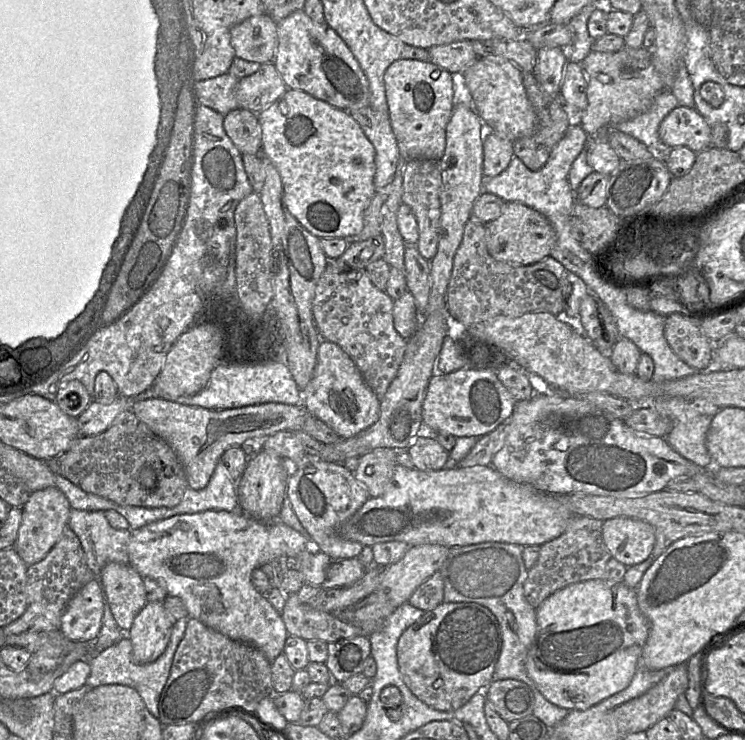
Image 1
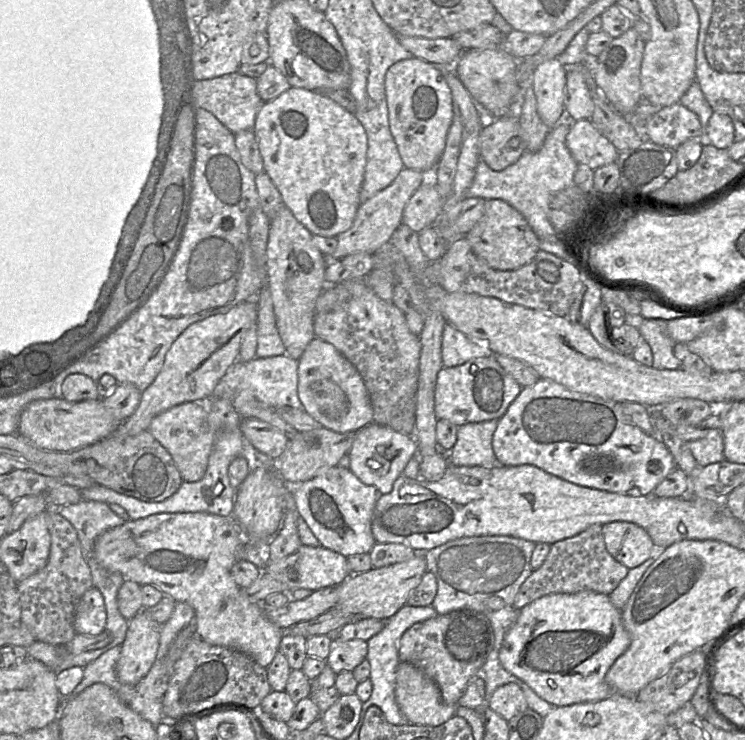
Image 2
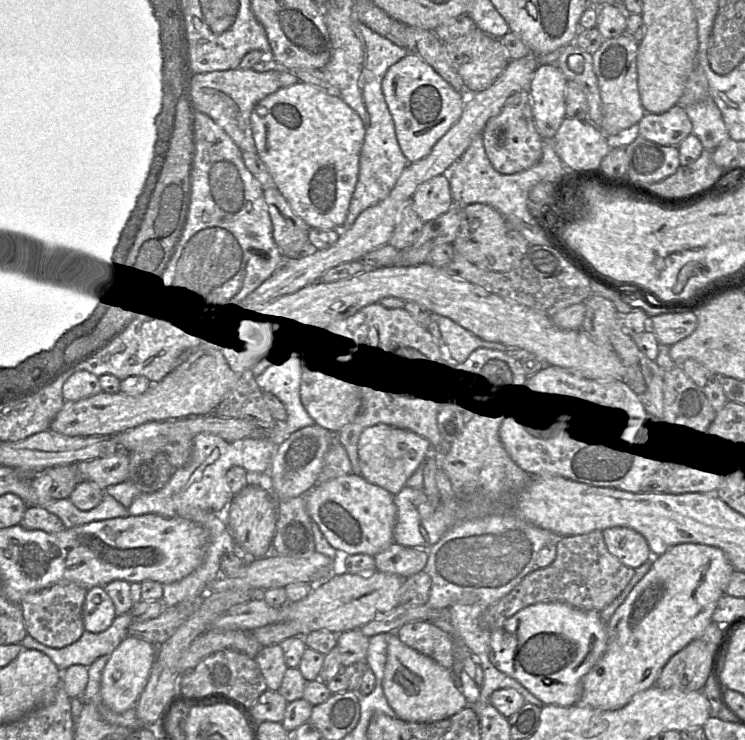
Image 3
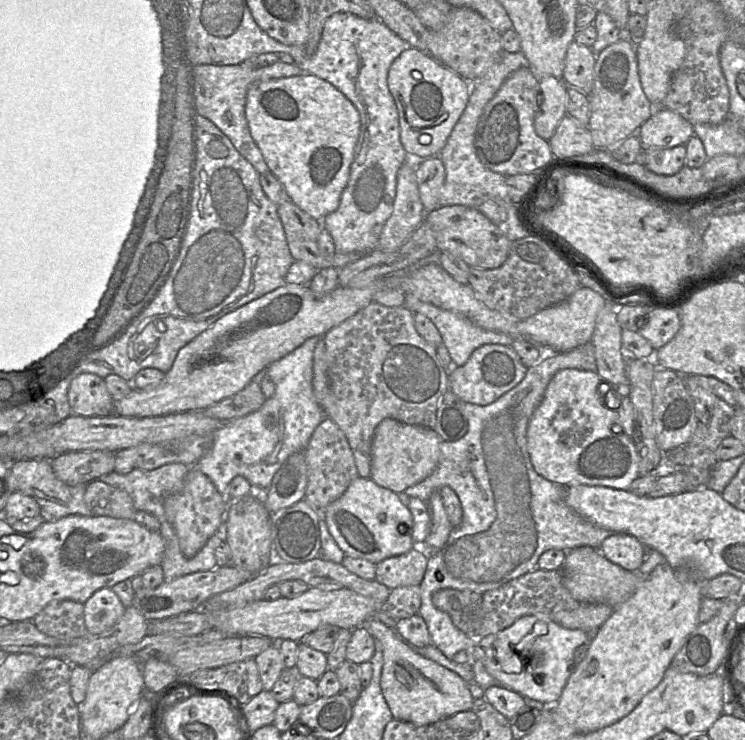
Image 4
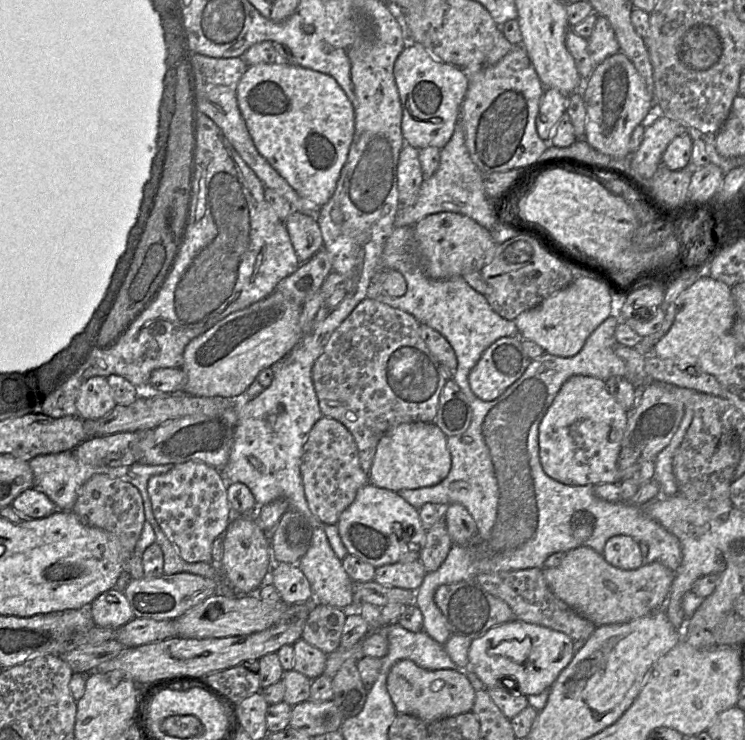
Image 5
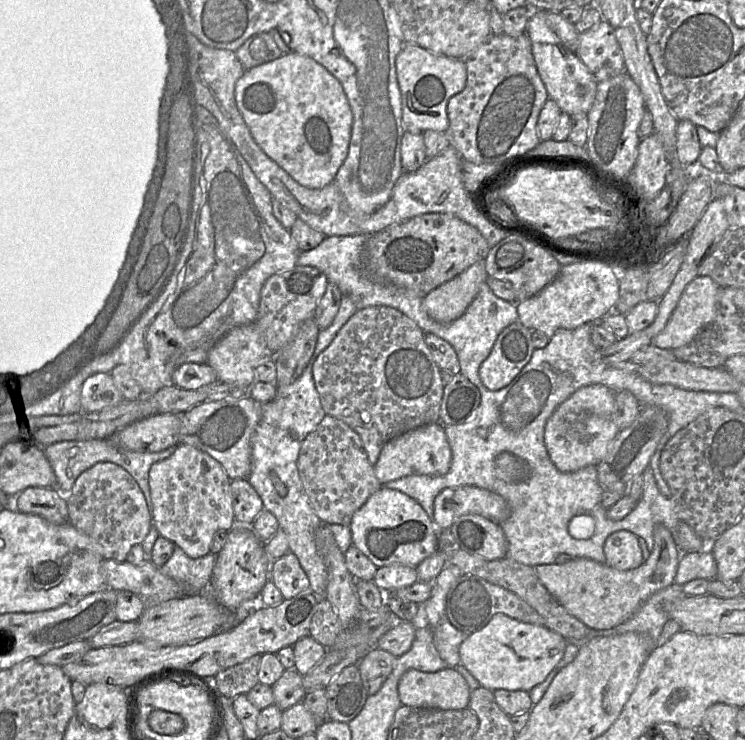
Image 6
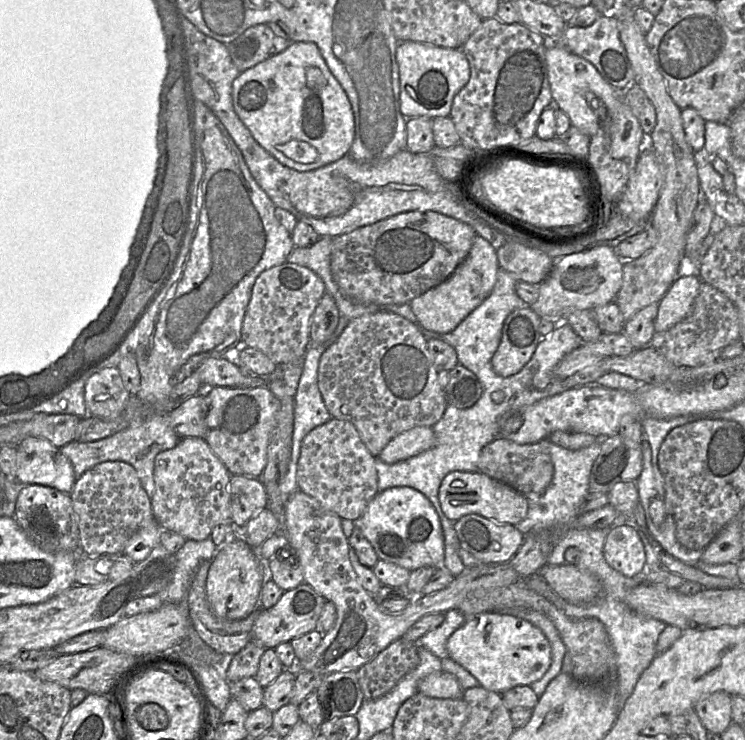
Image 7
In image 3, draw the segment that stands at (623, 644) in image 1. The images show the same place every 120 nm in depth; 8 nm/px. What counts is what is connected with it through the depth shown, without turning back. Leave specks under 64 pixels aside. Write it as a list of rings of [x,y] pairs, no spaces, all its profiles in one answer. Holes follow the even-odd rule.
[[[542,602],[521,609],[491,633],[489,658],[499,671],[517,680],[545,705],[569,707],[578,703],[582,679],[602,657],[607,644],[600,612]]]

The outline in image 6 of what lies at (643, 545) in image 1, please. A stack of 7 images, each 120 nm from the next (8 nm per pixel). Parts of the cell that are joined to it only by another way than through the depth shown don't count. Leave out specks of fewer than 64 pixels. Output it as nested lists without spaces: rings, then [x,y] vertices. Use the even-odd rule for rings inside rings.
[[[628,530],[610,534],[604,543],[606,563],[618,570],[632,570],[643,562],[638,536]]]

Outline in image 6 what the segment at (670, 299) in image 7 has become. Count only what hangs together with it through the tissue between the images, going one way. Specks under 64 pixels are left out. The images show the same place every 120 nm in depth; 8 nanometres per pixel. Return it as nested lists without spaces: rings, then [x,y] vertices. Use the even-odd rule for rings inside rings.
[[[697,276],[686,286],[668,323],[653,338],[651,345],[660,349],[674,350],[688,344],[702,327],[714,319],[720,290],[721,286],[709,276]]]

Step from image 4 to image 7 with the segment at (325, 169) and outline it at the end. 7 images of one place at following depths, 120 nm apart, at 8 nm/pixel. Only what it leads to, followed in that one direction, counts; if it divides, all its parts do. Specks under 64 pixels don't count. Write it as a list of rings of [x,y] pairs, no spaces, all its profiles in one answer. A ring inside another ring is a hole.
[[[291,42],[284,51],[241,72],[233,81],[234,110],[253,138],[282,165],[306,172],[348,155],[355,136],[355,120],[348,96],[312,42]]]

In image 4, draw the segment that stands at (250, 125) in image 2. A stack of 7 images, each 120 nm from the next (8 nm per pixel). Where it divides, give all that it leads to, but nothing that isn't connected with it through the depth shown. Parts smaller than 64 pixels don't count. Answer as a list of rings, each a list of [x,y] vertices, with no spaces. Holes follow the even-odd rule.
[[[281,60],[265,67],[246,65],[243,62],[232,65],[196,64],[194,70],[197,113],[212,121],[259,174],[269,172],[269,167],[250,133],[245,113],[247,91],[254,82],[300,75],[302,70],[295,63],[284,63]]]

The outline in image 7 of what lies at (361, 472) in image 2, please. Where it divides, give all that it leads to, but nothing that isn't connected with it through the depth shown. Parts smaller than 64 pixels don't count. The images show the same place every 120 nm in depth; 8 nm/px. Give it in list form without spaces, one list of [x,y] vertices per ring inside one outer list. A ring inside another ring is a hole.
[[[414,427],[393,438],[379,454],[379,459],[387,464],[416,456],[435,444],[435,435],[432,427]]]

